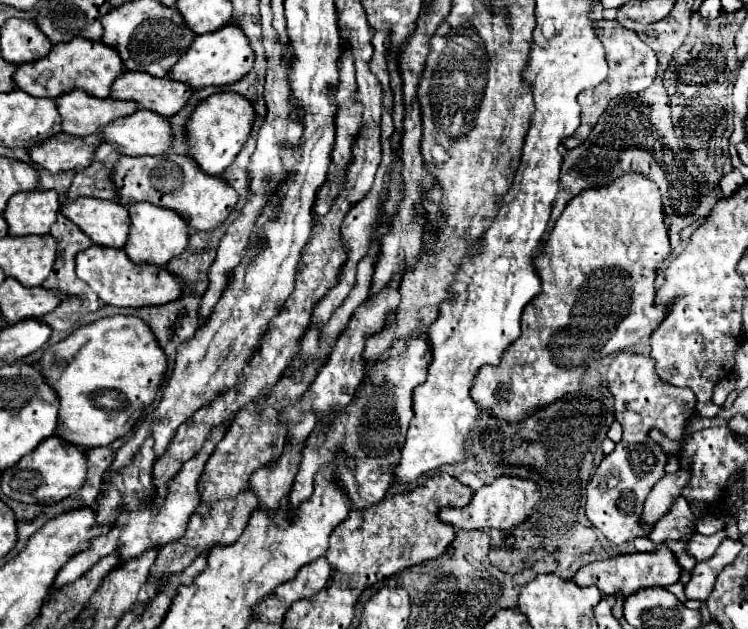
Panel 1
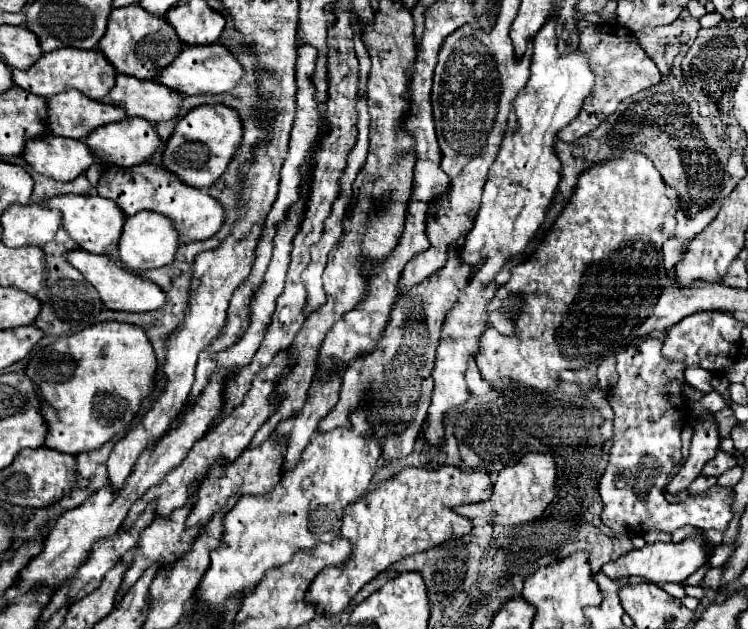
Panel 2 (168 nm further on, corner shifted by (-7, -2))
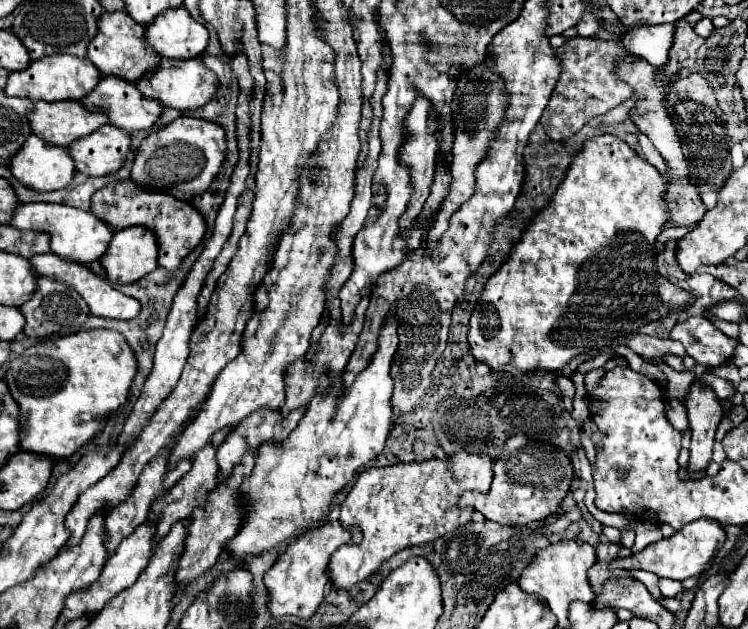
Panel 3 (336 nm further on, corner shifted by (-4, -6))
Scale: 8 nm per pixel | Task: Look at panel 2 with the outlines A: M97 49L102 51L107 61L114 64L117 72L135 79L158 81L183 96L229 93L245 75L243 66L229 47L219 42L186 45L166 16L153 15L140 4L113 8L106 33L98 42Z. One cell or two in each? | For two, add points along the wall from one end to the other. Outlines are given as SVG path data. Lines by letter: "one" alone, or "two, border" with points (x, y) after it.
A: two, border (186, 45), (170, 63), (155, 79)

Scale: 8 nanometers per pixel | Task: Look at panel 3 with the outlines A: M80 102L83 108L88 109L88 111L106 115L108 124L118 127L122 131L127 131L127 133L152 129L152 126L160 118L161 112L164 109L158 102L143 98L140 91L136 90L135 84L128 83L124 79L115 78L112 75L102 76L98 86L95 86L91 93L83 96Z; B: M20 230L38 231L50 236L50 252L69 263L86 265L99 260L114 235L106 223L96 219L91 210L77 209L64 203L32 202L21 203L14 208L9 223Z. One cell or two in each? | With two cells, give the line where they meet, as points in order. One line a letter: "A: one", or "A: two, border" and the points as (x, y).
A: one
B: one

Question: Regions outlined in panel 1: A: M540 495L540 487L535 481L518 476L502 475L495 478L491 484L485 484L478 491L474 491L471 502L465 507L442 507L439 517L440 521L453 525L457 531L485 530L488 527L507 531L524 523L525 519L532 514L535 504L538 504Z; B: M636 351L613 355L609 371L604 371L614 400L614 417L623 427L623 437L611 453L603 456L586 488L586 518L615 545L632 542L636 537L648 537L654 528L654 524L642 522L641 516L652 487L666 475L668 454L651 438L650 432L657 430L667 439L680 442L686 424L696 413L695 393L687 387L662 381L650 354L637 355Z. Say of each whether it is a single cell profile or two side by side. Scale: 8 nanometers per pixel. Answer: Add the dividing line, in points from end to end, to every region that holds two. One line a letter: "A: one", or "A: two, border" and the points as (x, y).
A: one
B: one

